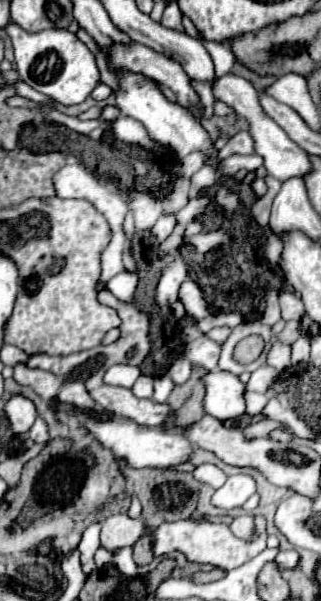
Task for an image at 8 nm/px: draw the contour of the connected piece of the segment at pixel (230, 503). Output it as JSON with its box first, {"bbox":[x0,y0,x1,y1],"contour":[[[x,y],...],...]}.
{"bbox":[212,474,256,510],"contour":[[[234,474],[212,496],[212,504],[224,510],[240,508],[256,492],[256,482],[248,474]]]}

